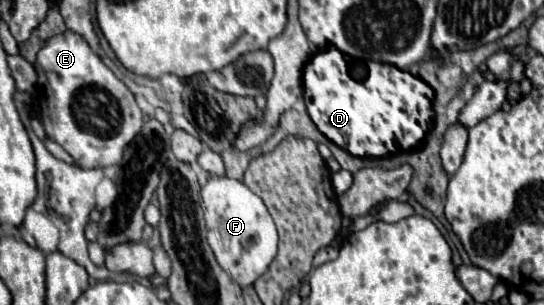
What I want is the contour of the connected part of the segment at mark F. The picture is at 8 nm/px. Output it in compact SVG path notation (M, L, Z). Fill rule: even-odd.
M210 176L200 192L200 206L204 210L208 244L218 260L218 264L234 280L248 278L240 284L250 286L250 280L262 276L278 250L278 234L260 196L256 196L244 182L232 178ZM246 270L246 272L238 272Z

